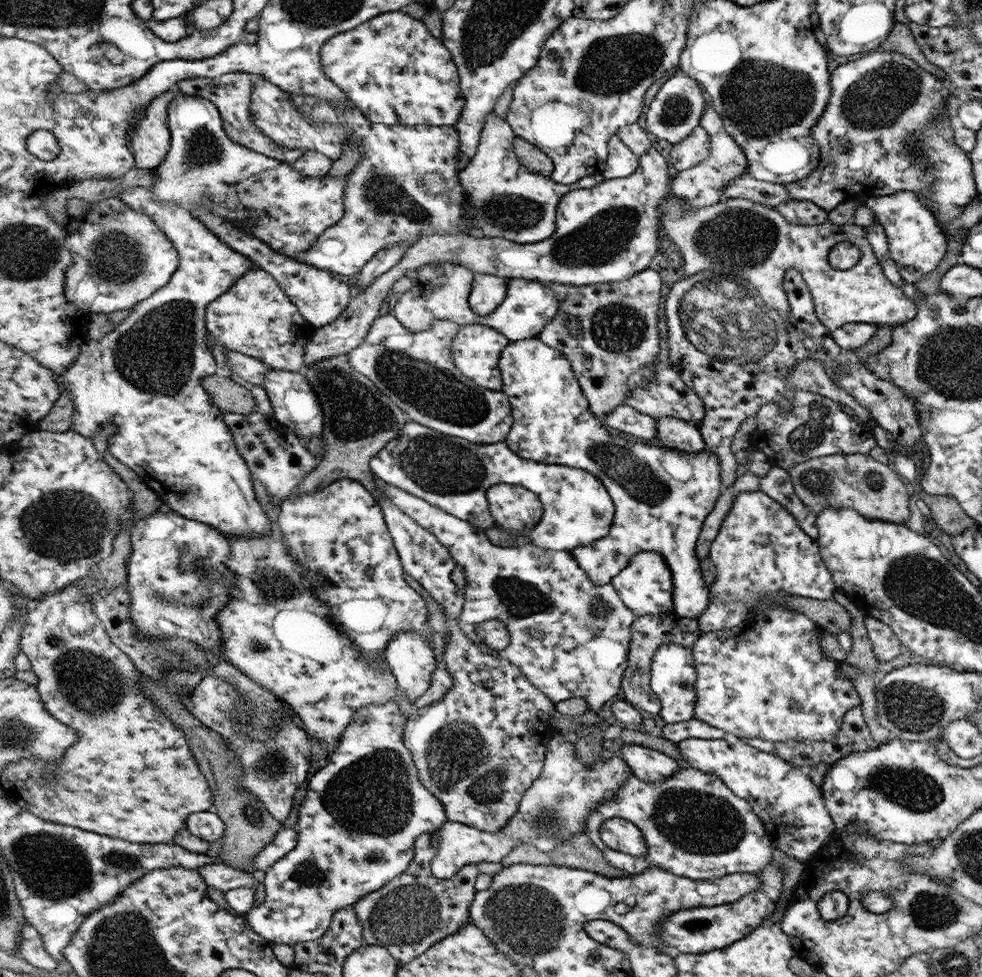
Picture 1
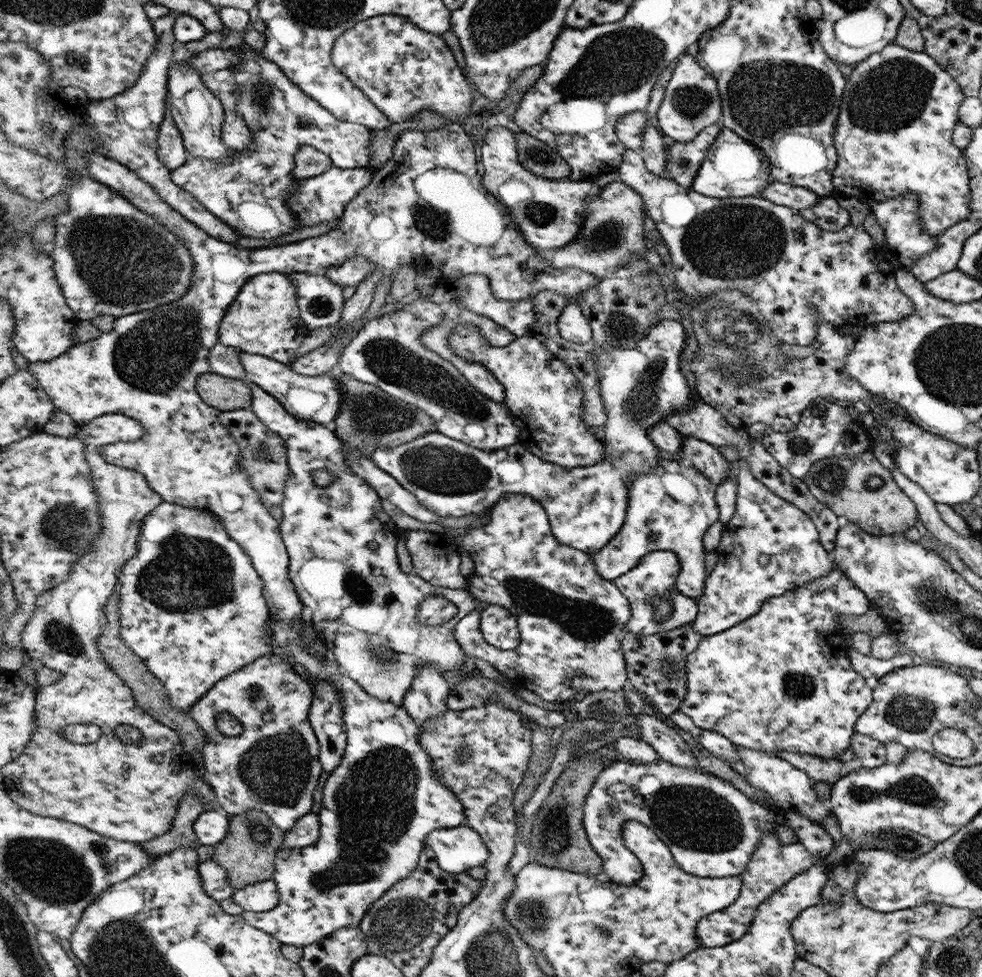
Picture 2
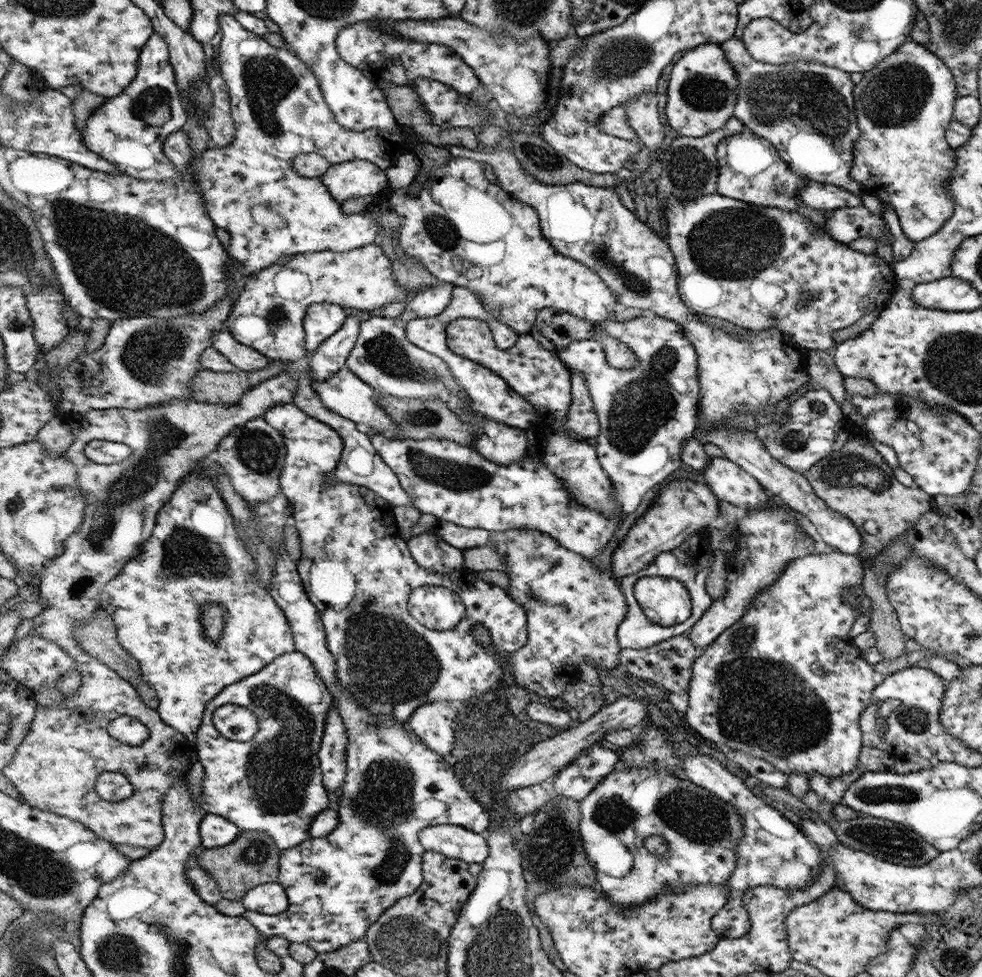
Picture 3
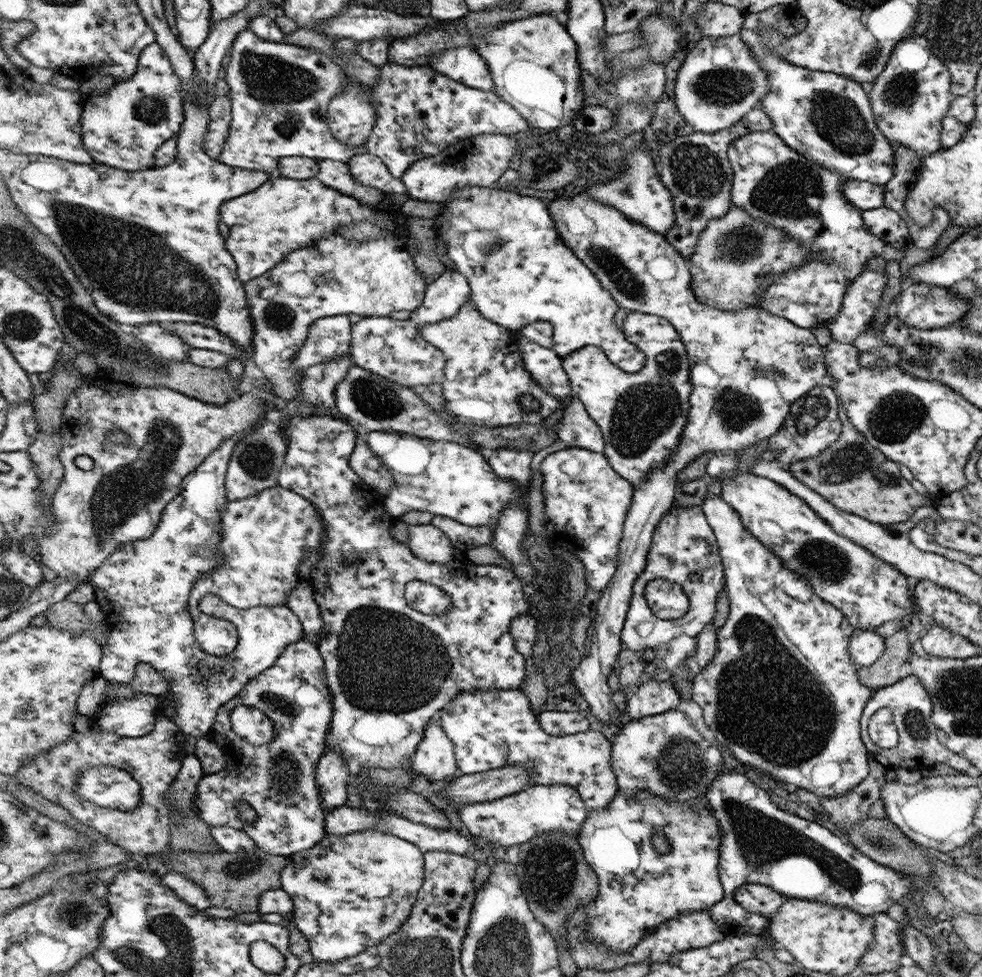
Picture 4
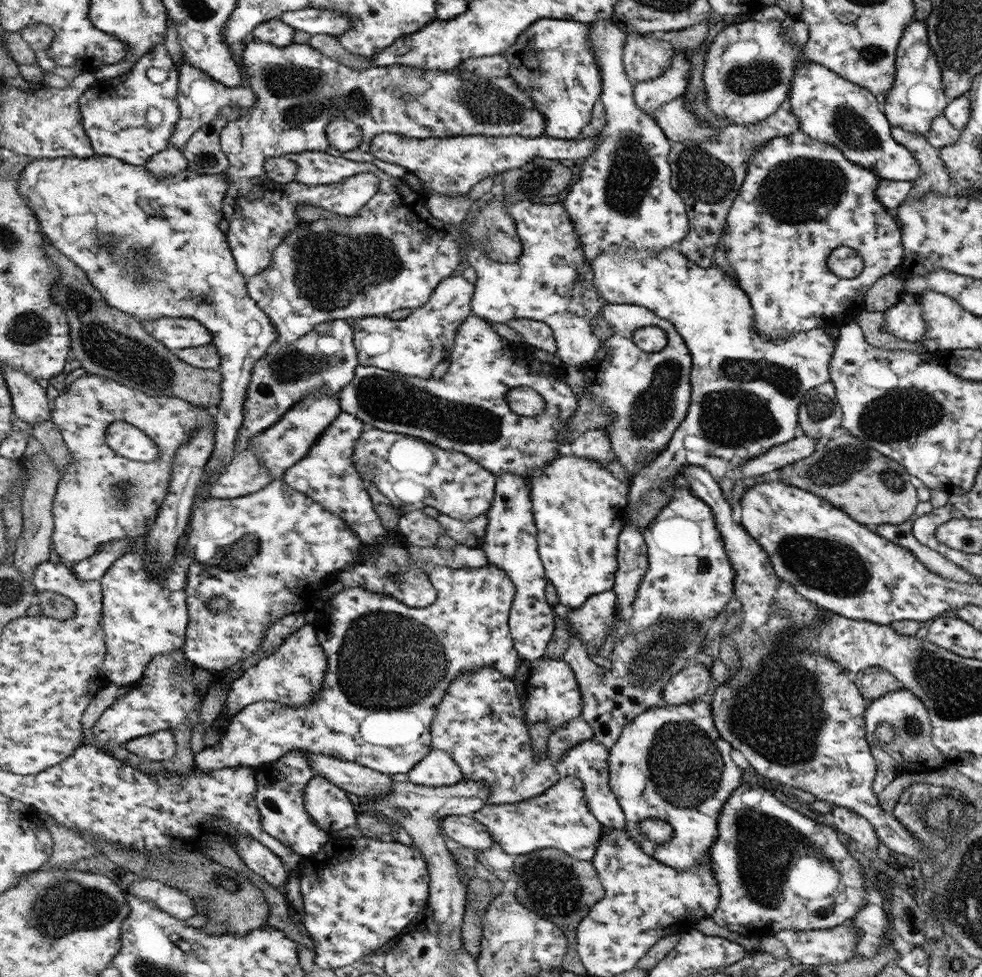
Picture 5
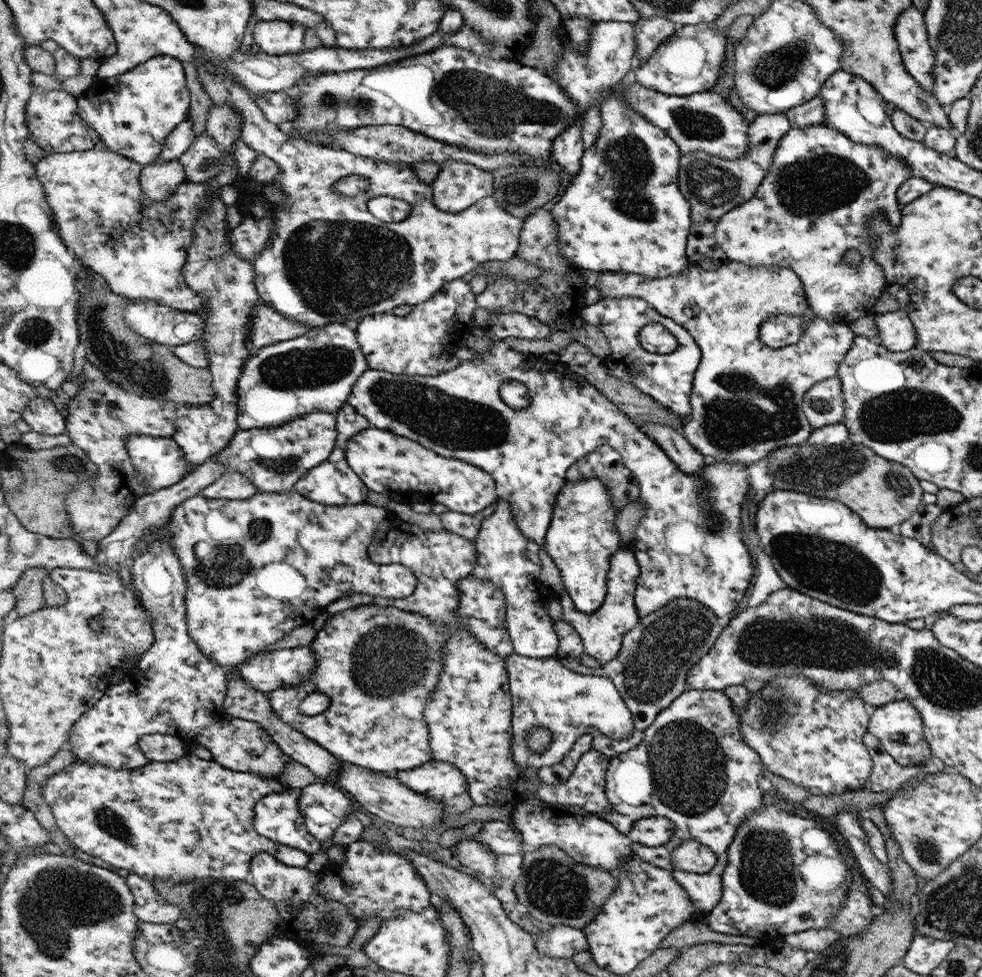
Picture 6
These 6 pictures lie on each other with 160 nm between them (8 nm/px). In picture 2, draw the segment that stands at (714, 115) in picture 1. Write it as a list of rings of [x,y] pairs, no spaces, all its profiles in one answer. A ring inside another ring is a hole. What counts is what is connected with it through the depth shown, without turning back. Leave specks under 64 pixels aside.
[[[722,127],[714,146],[703,160],[691,189],[704,196],[720,199],[760,197],[759,194],[772,182],[769,168],[767,154],[763,150],[732,132],[732,129]]]

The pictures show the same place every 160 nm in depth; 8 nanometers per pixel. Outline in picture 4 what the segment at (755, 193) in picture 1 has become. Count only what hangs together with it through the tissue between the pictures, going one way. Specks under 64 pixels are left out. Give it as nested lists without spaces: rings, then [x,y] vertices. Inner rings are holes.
[[[849,180],[843,184],[841,193],[848,203],[855,204],[860,210],[869,211],[883,206],[885,188],[885,184]]]

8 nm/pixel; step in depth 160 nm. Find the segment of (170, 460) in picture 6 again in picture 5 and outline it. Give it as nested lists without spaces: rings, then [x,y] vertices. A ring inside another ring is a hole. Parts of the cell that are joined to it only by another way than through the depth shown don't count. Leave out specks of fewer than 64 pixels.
[[[116,421],[108,431],[108,442],[122,456],[151,463],[161,455],[160,445],[147,432],[126,421]]]

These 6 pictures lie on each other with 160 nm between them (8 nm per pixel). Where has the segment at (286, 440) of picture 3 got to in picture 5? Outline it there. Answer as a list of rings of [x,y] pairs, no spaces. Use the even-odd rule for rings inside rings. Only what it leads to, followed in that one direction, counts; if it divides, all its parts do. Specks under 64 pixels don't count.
[[[341,412],[339,418],[327,428],[321,437],[317,438],[315,446],[300,459],[294,467],[284,471],[283,481],[299,490],[312,500],[318,501],[324,508],[336,513],[359,536],[359,541],[364,546],[376,545],[382,536],[384,528],[382,522],[372,506],[372,500],[368,492],[364,490],[364,480],[360,478],[360,472],[355,462],[352,462],[355,454],[356,443],[360,435],[367,427],[356,416]],[[432,563],[421,567],[438,590],[438,602],[430,607],[408,607],[392,596],[363,587],[343,588],[331,594],[331,600],[318,606],[319,614],[312,624],[327,653],[327,672],[319,694],[298,709],[271,700],[244,707],[229,720],[219,743],[199,753],[200,771],[258,768],[298,749],[360,764],[388,775],[406,774],[431,754],[431,723],[437,707],[460,674],[489,666],[513,679],[524,660],[516,652],[510,631],[511,604],[517,588],[508,572],[490,563],[480,568],[455,569]]]

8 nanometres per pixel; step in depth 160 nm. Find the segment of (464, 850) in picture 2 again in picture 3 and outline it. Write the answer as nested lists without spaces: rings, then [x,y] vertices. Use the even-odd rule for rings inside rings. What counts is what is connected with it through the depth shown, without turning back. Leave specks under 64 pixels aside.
[[[436,825],[420,832],[420,841],[426,851],[463,860],[466,864],[482,864],[488,856],[489,846],[482,833],[452,825]]]

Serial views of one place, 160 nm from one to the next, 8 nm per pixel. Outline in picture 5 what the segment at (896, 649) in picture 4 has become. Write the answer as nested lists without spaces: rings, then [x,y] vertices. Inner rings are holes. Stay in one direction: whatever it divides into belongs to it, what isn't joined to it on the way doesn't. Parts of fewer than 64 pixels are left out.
[[[885,668],[861,670],[857,674],[855,684],[868,702],[902,688],[903,684]]]

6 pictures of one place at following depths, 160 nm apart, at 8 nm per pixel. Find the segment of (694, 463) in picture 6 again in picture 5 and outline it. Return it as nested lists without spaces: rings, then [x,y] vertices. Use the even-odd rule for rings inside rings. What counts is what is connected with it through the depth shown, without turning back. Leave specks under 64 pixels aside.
[[[692,464],[683,466],[679,474],[690,483],[690,491],[706,501],[714,512],[715,523],[722,532],[728,556],[734,565],[735,596],[742,606],[741,611],[730,617],[725,633],[726,639],[733,641],[737,648],[740,668],[736,674],[731,671],[731,675],[711,694],[711,711],[714,712],[714,721],[720,736],[732,745],[732,749],[744,754],[748,764],[752,765],[760,777],[802,789],[817,799],[859,813],[875,826],[876,836],[884,846],[898,854],[918,858],[922,865],[935,864],[934,858],[925,849],[925,844],[904,828],[892,812],[887,813],[879,804],[878,794],[874,790],[878,766],[871,755],[866,731],[866,710],[869,702],[855,682],[846,676],[846,669],[834,659],[812,649],[804,652],[789,639],[797,630],[817,630],[817,626],[825,618],[825,609],[802,596],[793,584],[778,578],[768,554],[762,550],[755,538],[744,530],[741,523],[732,521],[731,504],[722,495],[716,478],[701,466]],[[740,613],[743,619],[734,625],[736,622],[732,622],[732,619],[738,619]]]

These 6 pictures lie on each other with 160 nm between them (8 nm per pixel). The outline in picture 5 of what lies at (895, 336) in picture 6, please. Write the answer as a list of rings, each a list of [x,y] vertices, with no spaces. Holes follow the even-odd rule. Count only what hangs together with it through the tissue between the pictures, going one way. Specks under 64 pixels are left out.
[[[903,293],[901,301],[884,313],[884,318],[886,331],[904,342],[918,342],[927,332],[923,308],[911,293]]]

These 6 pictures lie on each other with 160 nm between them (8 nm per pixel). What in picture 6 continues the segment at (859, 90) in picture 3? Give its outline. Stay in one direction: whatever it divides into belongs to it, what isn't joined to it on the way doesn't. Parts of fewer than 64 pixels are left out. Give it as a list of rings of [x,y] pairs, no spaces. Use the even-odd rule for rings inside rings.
[[[909,6],[897,19],[895,36],[908,73],[912,74],[912,77],[920,86],[923,86],[924,90],[933,93],[935,52],[928,40],[923,11]]]

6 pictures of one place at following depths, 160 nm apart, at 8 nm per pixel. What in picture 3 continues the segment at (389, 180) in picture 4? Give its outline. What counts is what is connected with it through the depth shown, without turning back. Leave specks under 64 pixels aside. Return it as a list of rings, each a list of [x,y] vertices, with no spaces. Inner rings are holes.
[[[358,159],[331,164],[330,170],[319,179],[340,203],[352,197],[376,195],[389,184],[385,169],[370,160]]]

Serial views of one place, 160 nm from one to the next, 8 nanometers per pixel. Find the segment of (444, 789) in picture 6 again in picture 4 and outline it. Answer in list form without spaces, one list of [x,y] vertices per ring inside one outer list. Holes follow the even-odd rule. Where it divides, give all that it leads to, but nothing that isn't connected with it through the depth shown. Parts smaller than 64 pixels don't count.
[[[438,717],[432,718],[424,729],[423,740],[416,748],[416,754],[410,764],[415,775],[422,775],[428,781],[434,781],[442,785],[450,782],[456,776],[456,773],[460,773],[455,756],[455,745],[444,728],[440,726]]]

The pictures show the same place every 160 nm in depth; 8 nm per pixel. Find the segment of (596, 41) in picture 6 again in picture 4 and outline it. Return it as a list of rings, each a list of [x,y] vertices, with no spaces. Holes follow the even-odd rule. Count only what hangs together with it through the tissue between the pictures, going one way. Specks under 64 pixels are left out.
[[[542,13],[535,16],[507,22],[501,27],[488,29],[481,34],[479,41],[474,41],[473,49],[483,58],[490,67],[494,87],[492,90],[508,104],[512,105],[532,127],[555,130],[562,126],[572,128],[572,124],[582,112],[584,92],[578,63],[578,48],[571,33],[567,31],[555,16]]]

